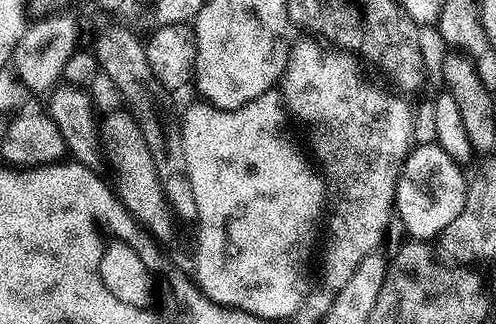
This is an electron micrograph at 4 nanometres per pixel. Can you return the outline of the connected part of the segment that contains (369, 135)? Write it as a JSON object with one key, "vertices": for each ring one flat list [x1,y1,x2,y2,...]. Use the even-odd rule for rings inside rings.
{"vertices":[[304,40,308,42,300,42,297,46,291,47,288,64,284,67,284,76,282,79,282,93,286,101,289,113,293,119,296,118,300,122,308,125,308,138,312,141,311,153,316,153,315,161,318,163,319,169,322,171,322,177,326,183,326,198,330,203,330,209,326,214,326,234,328,230,328,239,323,239,322,250,324,246,324,282,323,285,327,289,335,292,341,290,346,284,346,280,350,280,350,276,354,276,354,270,362,264,362,260,366,260,372,254,377,253,381,248,380,241,384,238,384,233,388,230,388,221,394,218,394,203,396,201,396,179,400,177,400,168,404,165,404,159,408,157,410,147,413,145,412,139,412,110,407,106,405,99,397,93,379,90,376,86,370,86,364,79,360,78,360,74,356,71,357,61,350,57,347,53,336,51,332,48,325,48,314,40]]}

